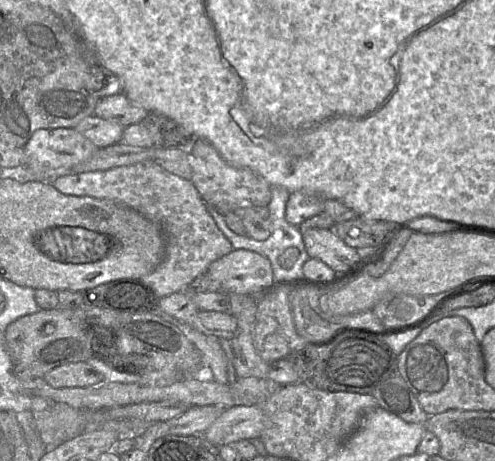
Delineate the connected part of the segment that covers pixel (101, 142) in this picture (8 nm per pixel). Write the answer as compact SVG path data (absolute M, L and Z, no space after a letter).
M96 116L83 119L75 129L99 148L120 143L125 126Z

